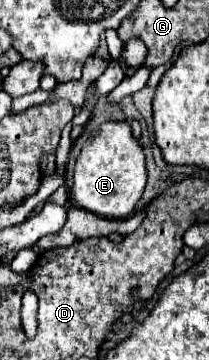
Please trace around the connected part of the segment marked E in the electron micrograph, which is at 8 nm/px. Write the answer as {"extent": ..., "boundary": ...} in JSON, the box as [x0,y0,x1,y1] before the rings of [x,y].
{"extent":[70,122,146,218],"boundary":[[[128,122],[102,124],[82,146],[74,166],[70,186],[70,202],[82,210],[90,210],[102,218],[128,218],[134,214],[146,184],[144,152],[132,136]]]}

